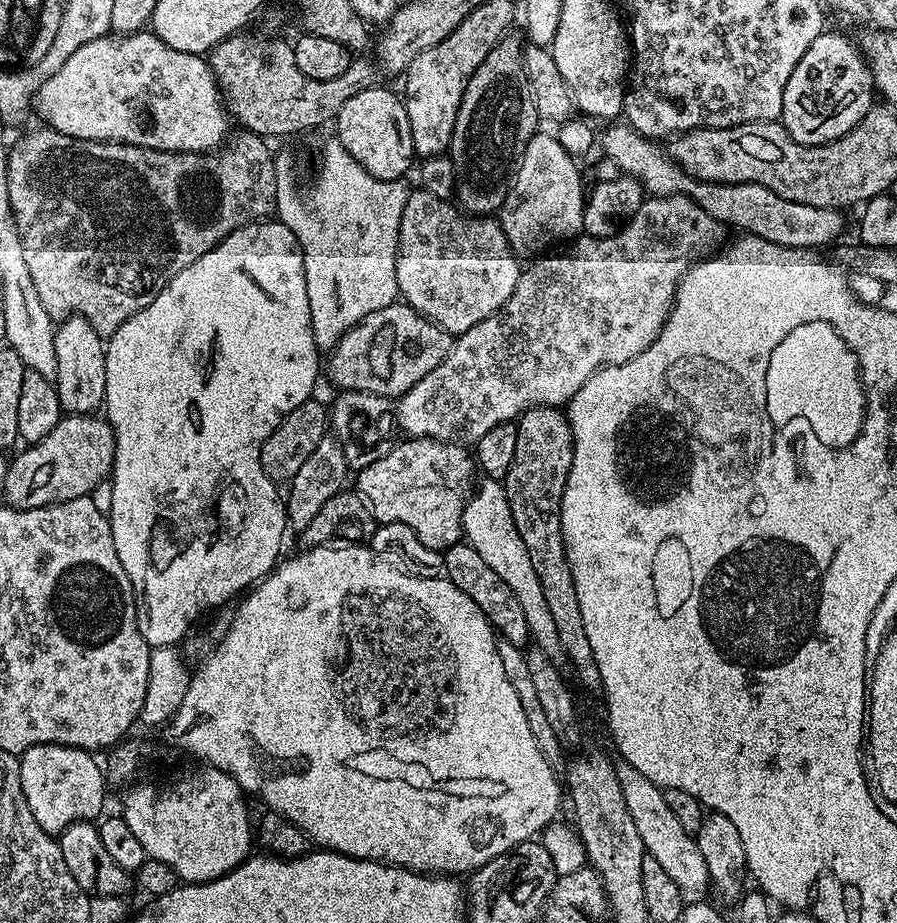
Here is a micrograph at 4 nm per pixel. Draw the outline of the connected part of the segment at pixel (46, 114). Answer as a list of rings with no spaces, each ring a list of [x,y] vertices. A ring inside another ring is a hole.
[[[141,30],[127,34],[107,34],[96,41],[87,42],[75,50],[70,58],[66,59],[61,68],[46,82],[34,95],[34,112],[41,116],[47,127],[58,130],[62,134],[70,134],[70,138],[82,138],[83,140],[111,140],[113,144],[133,144],[150,150],[162,150],[163,152],[211,152],[213,148],[219,148],[229,139],[228,124],[230,117],[224,106],[220,94],[220,88],[212,73],[212,65],[204,56],[186,54],[182,50],[174,50],[174,46],[166,46],[166,42],[158,39],[155,32]]]

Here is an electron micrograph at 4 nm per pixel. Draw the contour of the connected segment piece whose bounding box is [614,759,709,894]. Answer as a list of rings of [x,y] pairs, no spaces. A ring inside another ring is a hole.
[[[617,759],[614,762],[615,773],[622,786],[623,798],[626,800],[626,808],[634,820],[638,834],[641,835],[642,844],[647,855],[652,856],[665,868],[666,874],[678,883],[685,892],[700,892],[709,887],[709,871],[702,852],[698,850],[695,839],[691,833],[682,830],[682,824],[673,808],[668,806],[663,794],[663,789],[652,782],[648,776],[641,774],[630,766],[628,762]]]

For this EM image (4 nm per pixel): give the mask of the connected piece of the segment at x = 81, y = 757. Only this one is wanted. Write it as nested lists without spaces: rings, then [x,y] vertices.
[[[39,744],[22,753],[22,790],[26,794],[30,814],[38,818],[38,826],[42,826],[42,830],[59,834],[79,820],[95,821],[105,811],[106,772],[101,761],[99,764],[92,756],[95,755],[91,751],[61,744]]]

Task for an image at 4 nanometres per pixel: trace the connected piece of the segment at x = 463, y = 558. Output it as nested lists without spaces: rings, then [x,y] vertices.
[[[461,542],[445,548],[442,555],[444,557],[443,575],[447,580],[454,586],[458,586],[462,594],[474,598],[478,610],[482,610],[484,617],[491,622],[493,629],[503,639],[510,641],[514,646],[524,648],[529,643],[530,637],[521,603],[515,598],[514,591],[510,590],[510,587],[506,586],[493,570],[490,570],[490,566],[486,566],[482,554],[478,554],[478,550],[474,550],[467,542]]]

